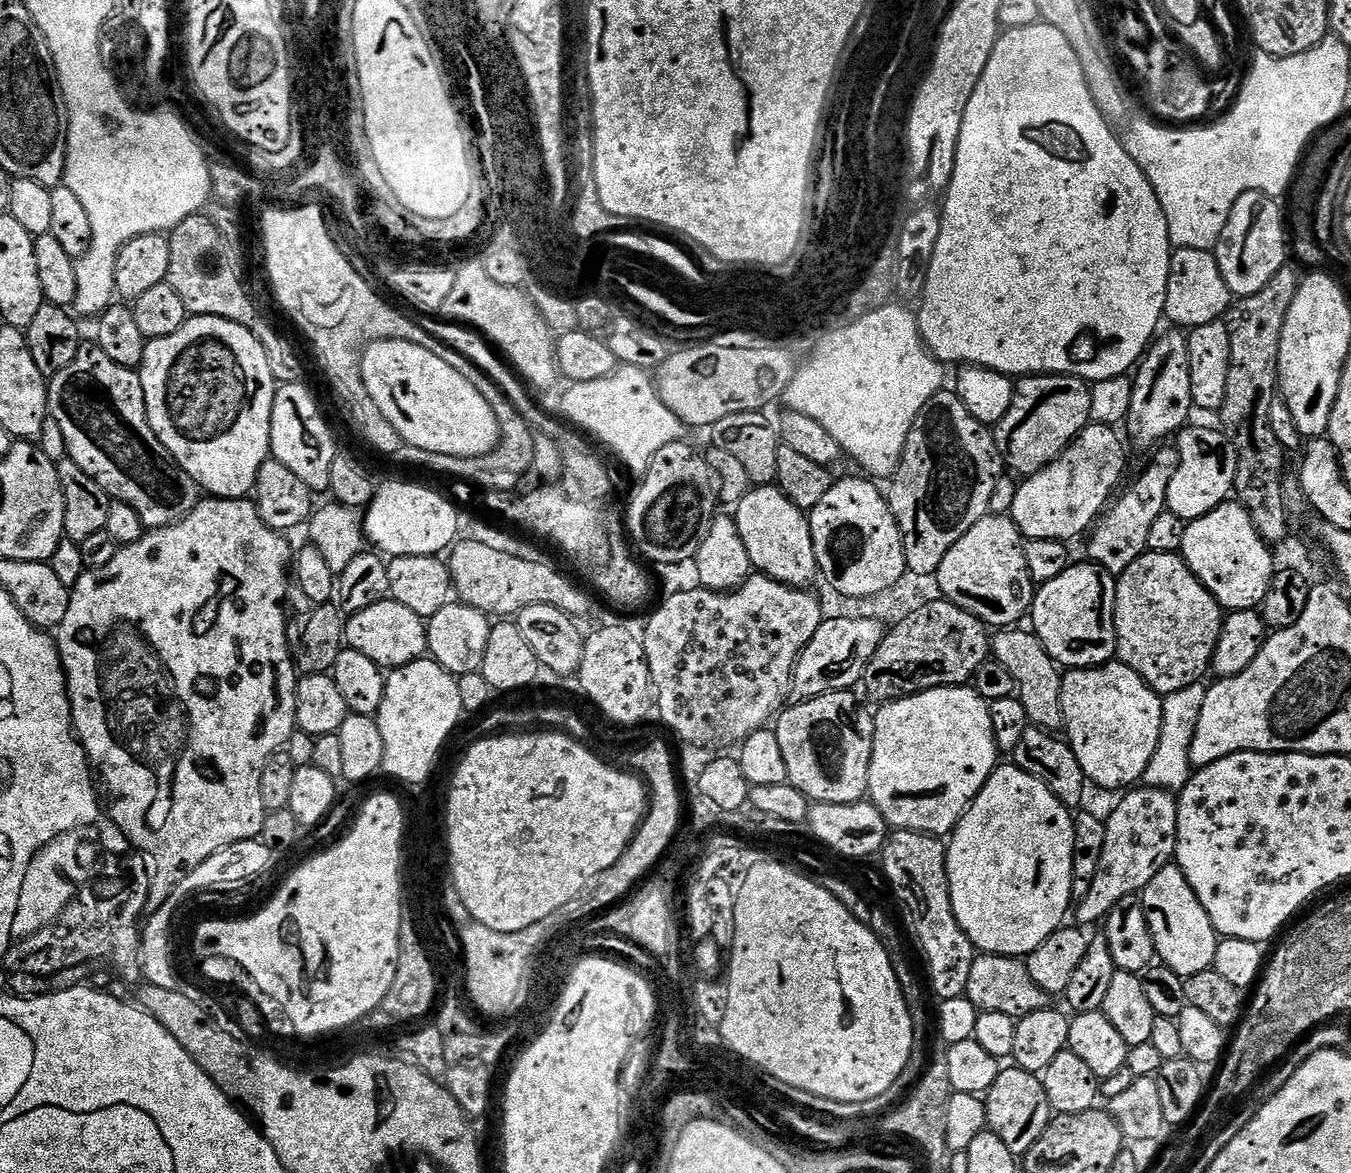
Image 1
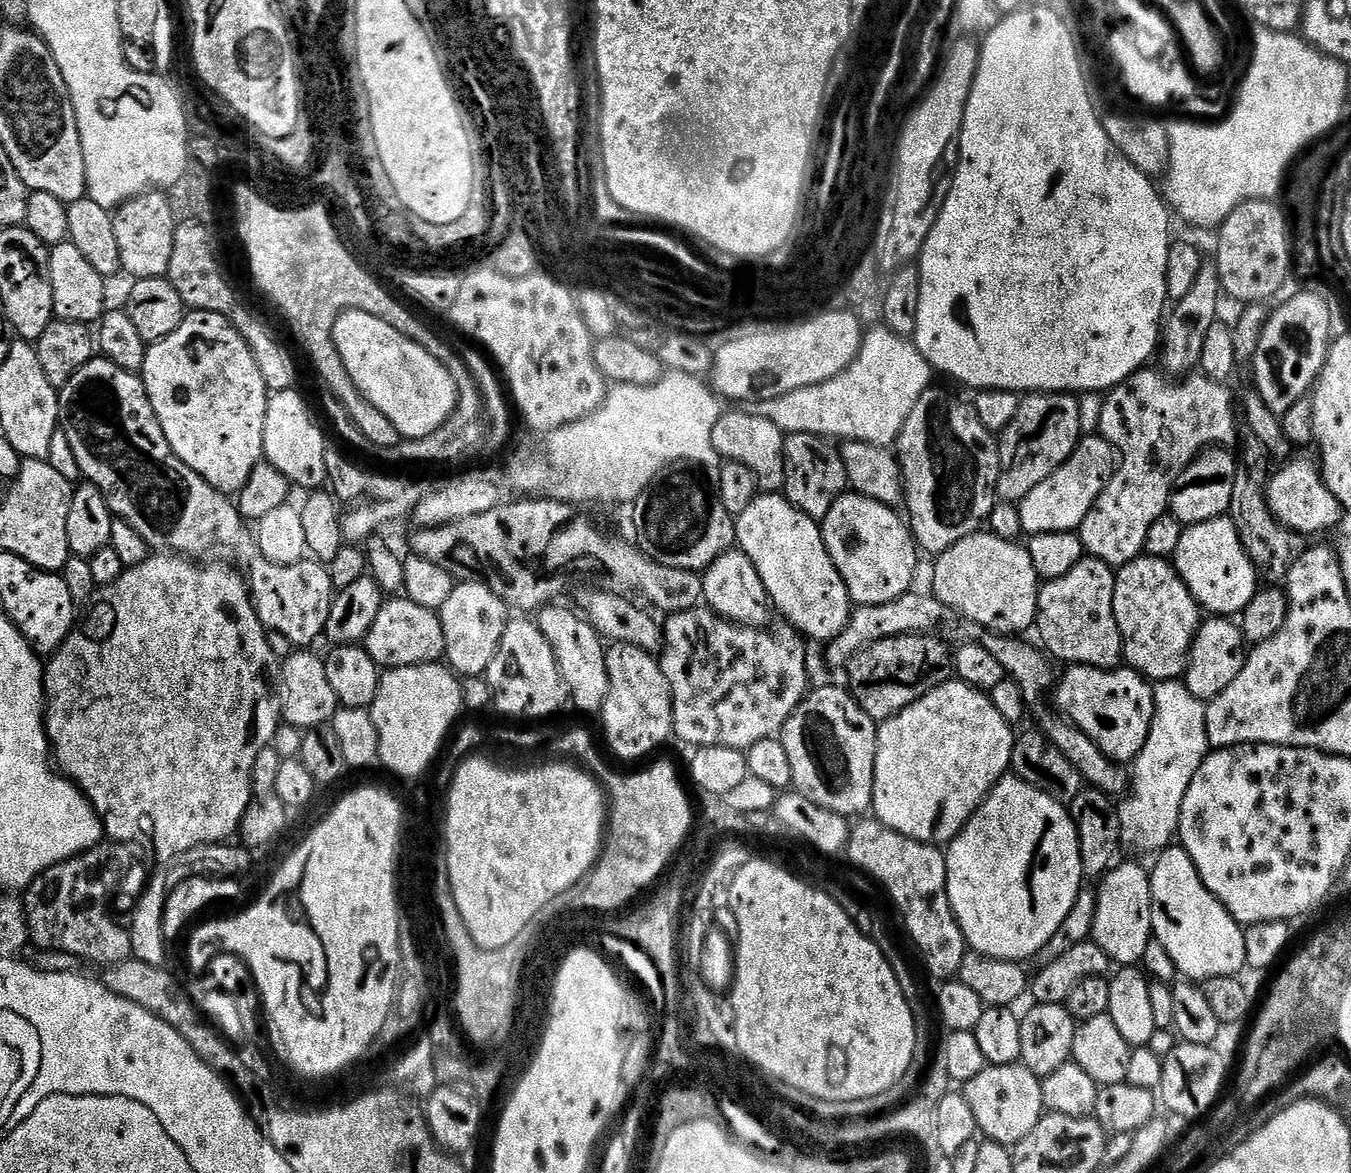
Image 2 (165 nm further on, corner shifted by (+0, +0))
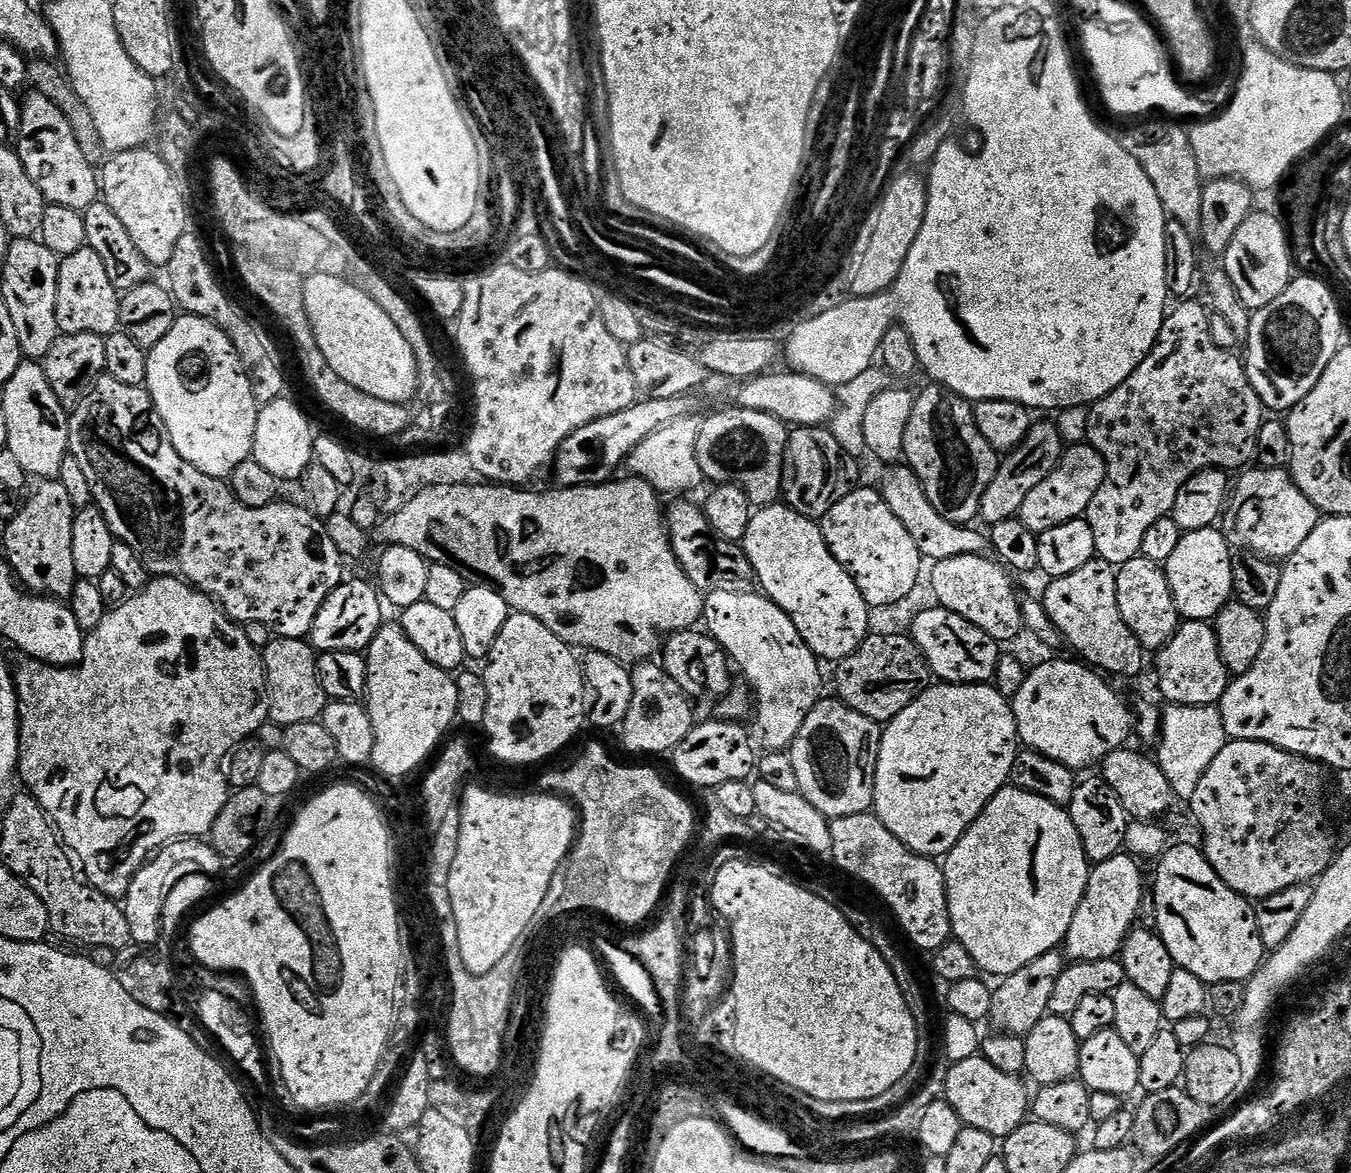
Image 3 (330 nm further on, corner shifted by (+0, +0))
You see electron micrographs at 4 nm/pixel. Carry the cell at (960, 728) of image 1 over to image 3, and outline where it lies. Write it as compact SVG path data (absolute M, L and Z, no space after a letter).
M937 683L883 725L872 799L874 815L912 852L943 858L980 817L990 798L1009 783L1017 751L1016 719L1009 697L991 683Z

